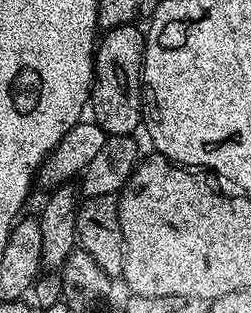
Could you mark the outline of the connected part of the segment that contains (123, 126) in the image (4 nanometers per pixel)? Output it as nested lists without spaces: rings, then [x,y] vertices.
[[[124,23],[123,25],[119,25],[115,29],[111,29],[110,31],[104,32],[100,36],[99,42],[95,47],[95,54],[93,56],[93,90],[91,92],[91,119],[92,122],[97,123],[101,128],[105,131],[106,136],[110,135],[133,135],[136,132],[136,127],[139,128],[143,123],[143,80],[141,77],[141,70],[143,69],[143,65],[145,64],[145,36],[146,32],[144,30],[141,31],[137,28],[137,25],[133,23]]]

